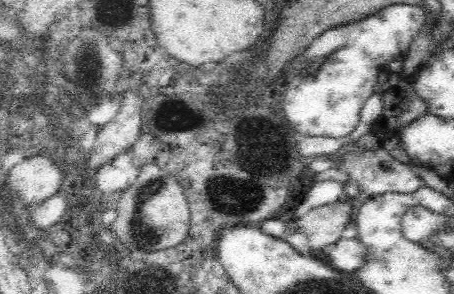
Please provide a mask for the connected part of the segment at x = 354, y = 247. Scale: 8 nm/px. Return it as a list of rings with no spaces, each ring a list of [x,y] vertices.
[[[339,238],[333,250],[327,252],[331,268],[343,274],[352,275],[365,263],[365,250],[355,239]]]

